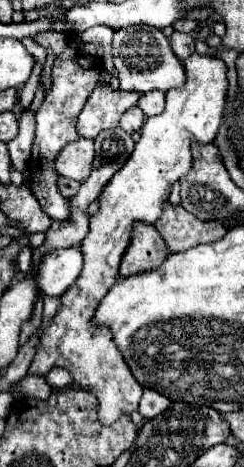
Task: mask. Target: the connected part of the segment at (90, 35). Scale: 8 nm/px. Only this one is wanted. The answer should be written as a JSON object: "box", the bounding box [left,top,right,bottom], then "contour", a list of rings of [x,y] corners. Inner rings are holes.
{"box":[81,25,113,49],"contour":[[[103,25],[91,27],[91,29],[87,29],[87,31],[81,33],[81,39],[83,39],[85,43],[99,43],[99,45],[103,45],[105,49],[109,49],[111,37],[113,37],[113,31],[111,31],[109,27],[103,27]]]}

